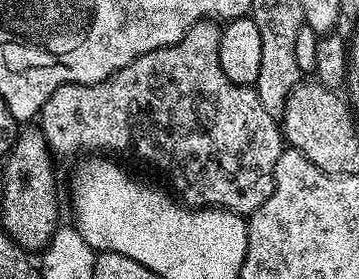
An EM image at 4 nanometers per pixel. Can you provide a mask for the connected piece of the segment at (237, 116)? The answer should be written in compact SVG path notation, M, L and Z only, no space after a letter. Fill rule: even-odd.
M203 20L175 46L148 52L103 82L69 82L56 88L42 106L40 115L40 129L51 151L61 156L78 154L93 146L98 152L134 150L136 157L159 166L174 181L176 189L184 189L187 182L181 198L185 205L191 208L218 206L243 216L255 214L274 191L274 169L284 149L284 135L279 119L264 112L253 86L232 84L232 80L224 76L224 68L220 68L221 35L222 26L217 21Z

